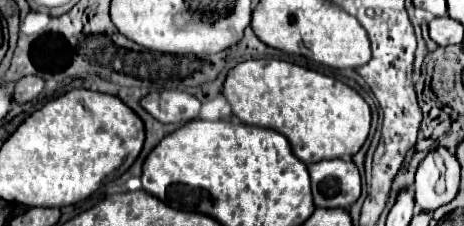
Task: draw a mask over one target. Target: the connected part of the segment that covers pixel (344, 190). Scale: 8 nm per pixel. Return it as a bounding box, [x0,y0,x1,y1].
[307,159,361,207]

